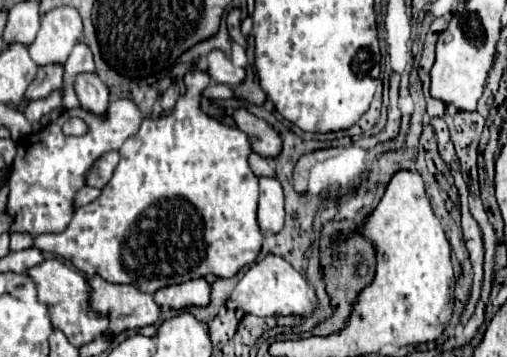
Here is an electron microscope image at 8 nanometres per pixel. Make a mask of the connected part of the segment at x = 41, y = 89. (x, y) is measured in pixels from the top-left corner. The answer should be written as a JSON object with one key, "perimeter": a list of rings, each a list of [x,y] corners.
{"perimeter":[[[45,65],[45,67],[39,67],[37,77],[29,85],[29,91],[25,93],[25,97],[29,101],[45,99],[49,93],[53,93],[55,89],[59,89],[61,83],[63,83],[63,67],[61,65]]]}

